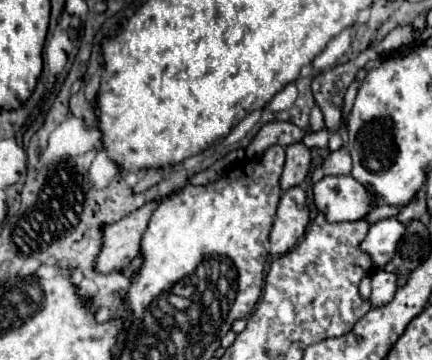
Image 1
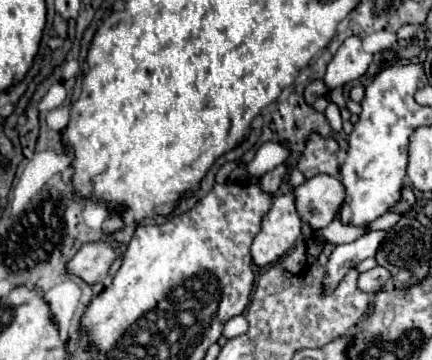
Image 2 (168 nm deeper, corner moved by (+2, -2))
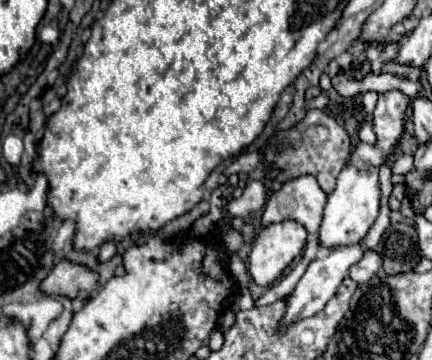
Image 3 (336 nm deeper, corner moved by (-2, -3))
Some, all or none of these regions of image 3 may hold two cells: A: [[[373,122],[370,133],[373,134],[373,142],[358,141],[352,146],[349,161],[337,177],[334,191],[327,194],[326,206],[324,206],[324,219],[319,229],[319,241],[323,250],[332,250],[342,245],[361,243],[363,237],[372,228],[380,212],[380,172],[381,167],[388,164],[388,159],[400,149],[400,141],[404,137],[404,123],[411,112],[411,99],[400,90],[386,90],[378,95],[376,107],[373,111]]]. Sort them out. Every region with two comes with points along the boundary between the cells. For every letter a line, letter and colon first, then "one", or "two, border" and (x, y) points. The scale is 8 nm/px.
A: one

